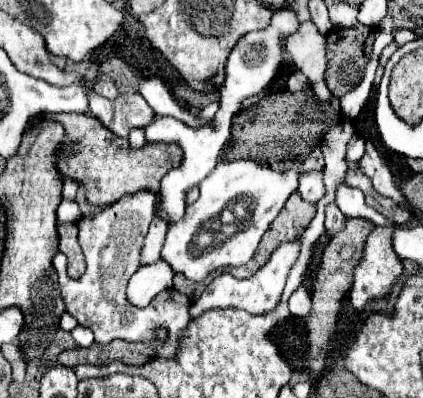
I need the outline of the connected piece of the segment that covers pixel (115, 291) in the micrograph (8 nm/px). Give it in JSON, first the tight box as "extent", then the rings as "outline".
{"extent":[53,190,191,358],"outline":[[[139,190],[103,208],[93,218],[83,218],[77,226],[79,226],[79,244],[87,260],[85,274],[81,278],[69,278],[67,258],[61,258],[61,256],[53,258],[53,266],[59,276],[61,296],[67,304],[67,312],[73,314],[81,326],[93,330],[95,342],[109,344],[111,340],[119,338],[125,342],[143,342],[147,346],[155,346],[151,332],[157,326],[165,326],[169,330],[171,340],[165,344],[165,348],[155,350],[155,358],[175,358],[181,346],[181,334],[187,330],[191,322],[191,316],[189,316],[191,300],[179,292],[161,292],[151,300],[149,306],[139,308],[139,306],[133,306],[125,294],[129,278],[141,266],[139,264],[141,248],[143,248],[147,228],[155,216],[155,204],[157,204],[155,192]]]}

